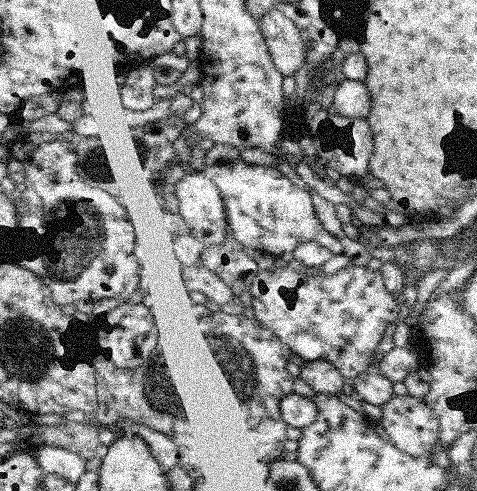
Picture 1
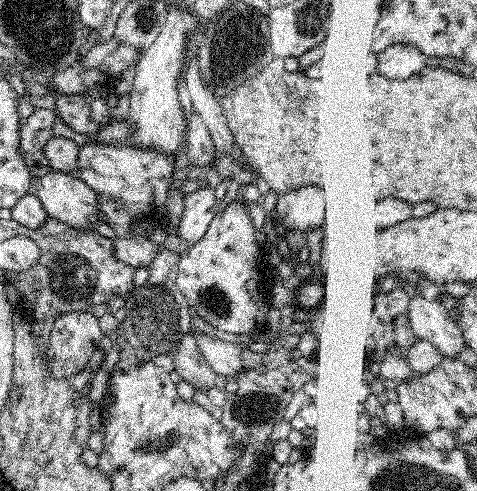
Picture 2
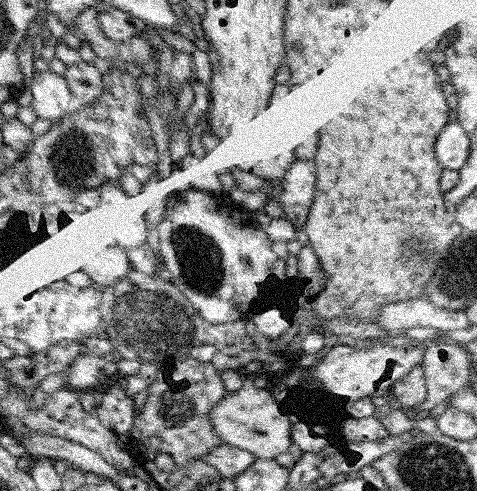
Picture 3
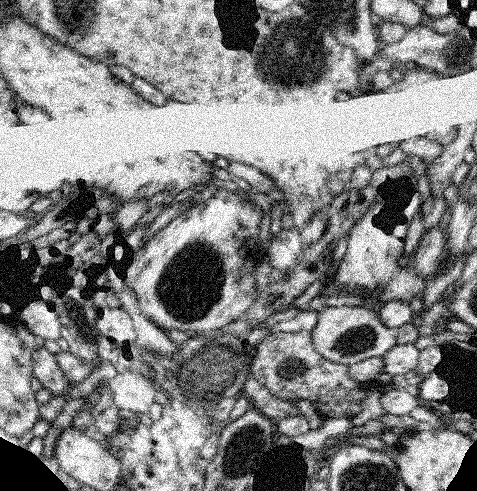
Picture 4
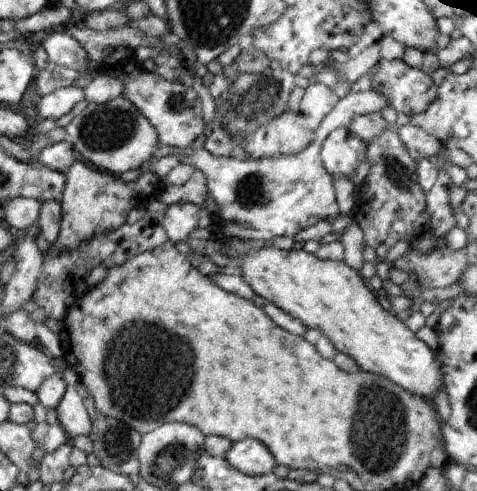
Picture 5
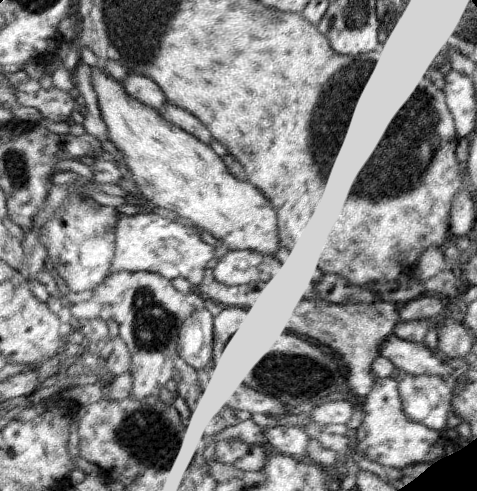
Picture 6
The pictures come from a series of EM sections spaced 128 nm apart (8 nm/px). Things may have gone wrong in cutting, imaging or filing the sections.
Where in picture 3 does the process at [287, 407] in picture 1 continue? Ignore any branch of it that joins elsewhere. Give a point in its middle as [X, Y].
[233, 462]

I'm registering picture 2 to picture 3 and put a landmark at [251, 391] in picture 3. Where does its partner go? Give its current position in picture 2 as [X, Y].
[111, 226]

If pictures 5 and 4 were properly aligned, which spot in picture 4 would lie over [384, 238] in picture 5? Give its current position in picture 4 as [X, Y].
[77, 248]

